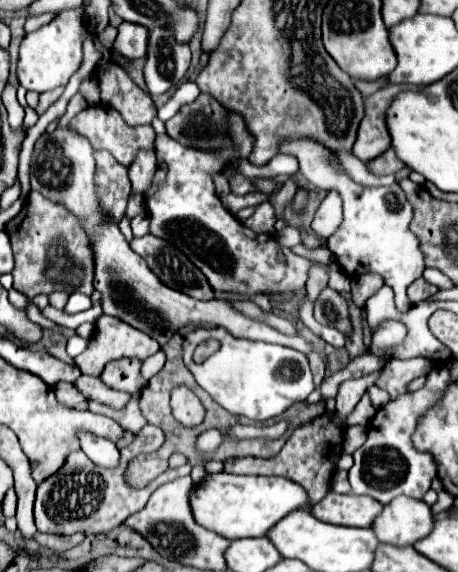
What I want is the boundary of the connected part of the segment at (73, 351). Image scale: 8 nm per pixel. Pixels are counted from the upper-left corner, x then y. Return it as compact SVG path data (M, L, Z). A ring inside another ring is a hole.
M72 336L70 340L68 340L68 344L66 344L66 352L68 352L68 356L78 356L80 352L84 352L86 350L86 344L88 344L88 338L80 338L80 336Z

